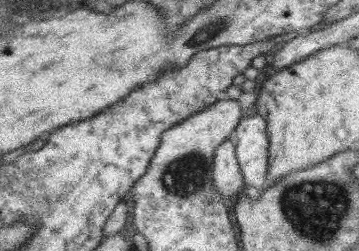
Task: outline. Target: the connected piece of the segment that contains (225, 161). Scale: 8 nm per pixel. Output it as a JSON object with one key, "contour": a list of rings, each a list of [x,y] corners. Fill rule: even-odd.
{"contour":[[[234,139],[225,140],[215,151],[212,182],[213,187],[221,193],[224,201],[237,197],[246,190],[243,173],[235,156],[236,144]]]}

